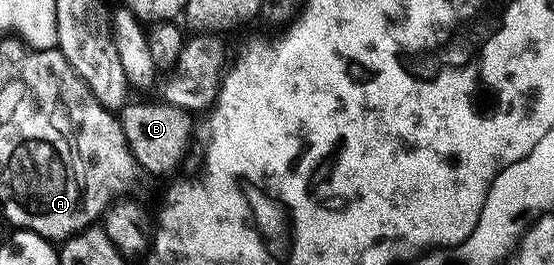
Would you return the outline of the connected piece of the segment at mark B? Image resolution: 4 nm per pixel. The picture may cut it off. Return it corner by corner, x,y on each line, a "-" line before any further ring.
129,101
120,108
118,118
126,145
134,153
136,166
141,172
149,171
152,175
164,175
172,171
184,159
188,151
188,142
192,139
193,116
182,108
174,108
163,102
135,103

